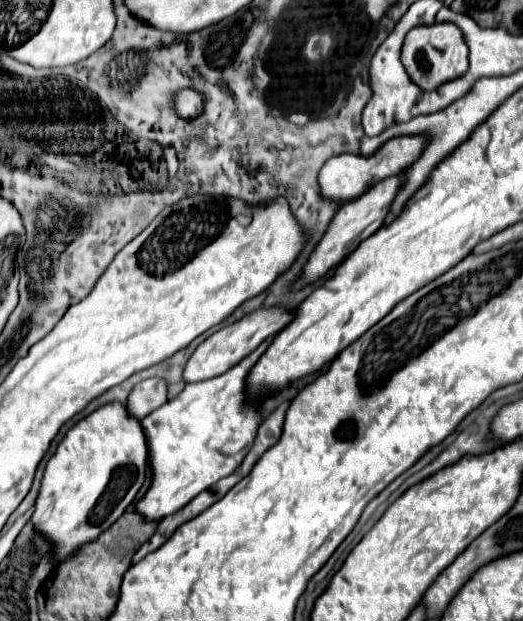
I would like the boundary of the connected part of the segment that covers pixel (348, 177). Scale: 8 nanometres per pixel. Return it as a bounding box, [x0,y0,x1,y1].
[318,137,426,203]

